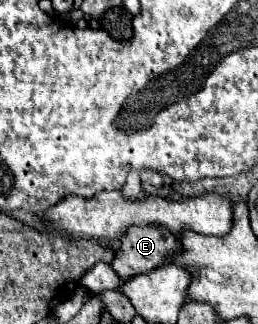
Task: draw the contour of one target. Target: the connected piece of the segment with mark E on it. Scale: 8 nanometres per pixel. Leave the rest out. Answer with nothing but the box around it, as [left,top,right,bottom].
[111,226,179,280]

